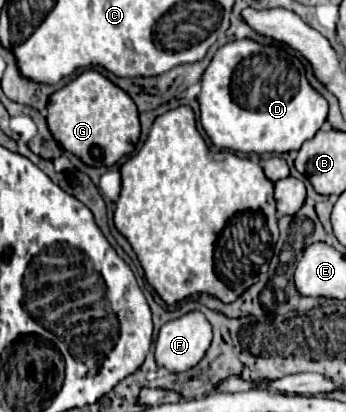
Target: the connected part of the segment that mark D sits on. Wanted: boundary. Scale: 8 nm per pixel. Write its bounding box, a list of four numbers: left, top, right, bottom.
[200,39,328,153]

